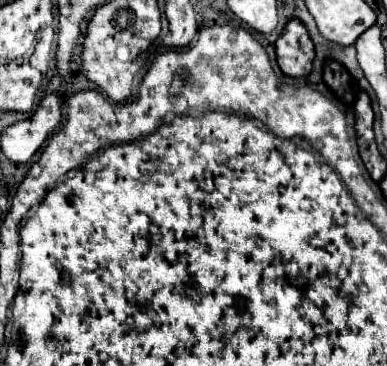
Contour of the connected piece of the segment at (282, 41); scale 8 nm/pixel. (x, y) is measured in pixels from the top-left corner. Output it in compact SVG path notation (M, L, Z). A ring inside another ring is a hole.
M289 20L277 40L277 62L283 74L305 78L313 70L313 42L299 20Z

